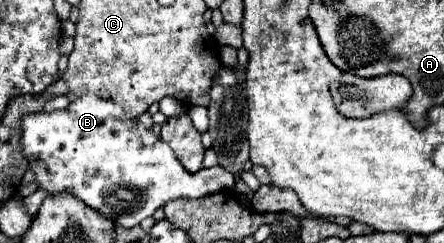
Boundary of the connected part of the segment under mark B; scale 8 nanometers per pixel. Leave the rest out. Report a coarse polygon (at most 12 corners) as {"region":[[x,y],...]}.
{"region":[[101,97],[23,117],[23,153],[49,195],[125,227],[177,197],[231,191],[219,165],[185,171],[151,129]]}

